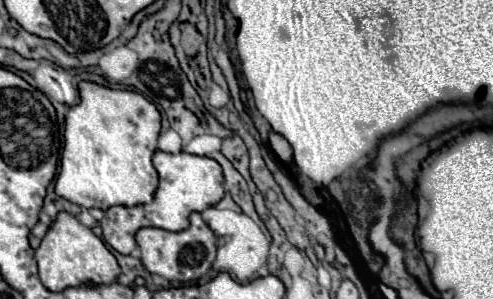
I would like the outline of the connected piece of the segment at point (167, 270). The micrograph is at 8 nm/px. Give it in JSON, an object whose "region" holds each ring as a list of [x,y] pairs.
{"region":[[[192,212],[190,226],[182,232],[168,232],[162,228],[142,228],[136,232],[136,242],[140,246],[140,260],[150,274],[158,274],[170,282],[192,282],[204,276],[214,258],[216,258],[216,242],[212,230],[204,224],[198,212]]]}

